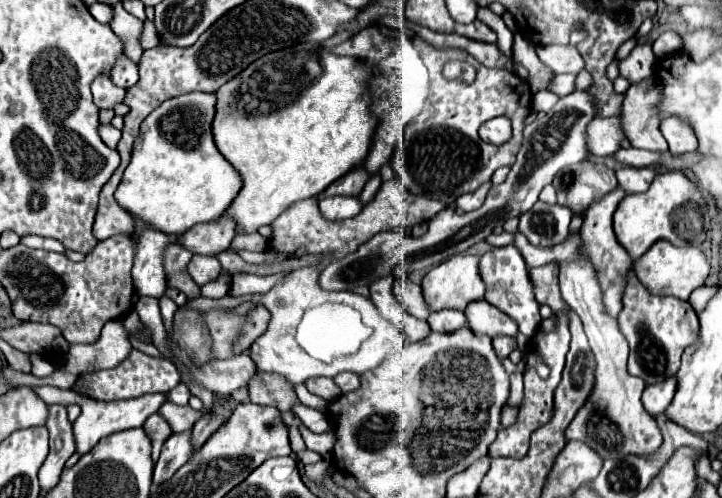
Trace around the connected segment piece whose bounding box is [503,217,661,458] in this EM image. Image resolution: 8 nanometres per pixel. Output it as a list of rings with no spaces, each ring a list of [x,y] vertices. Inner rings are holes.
[[[519,217],[509,218],[503,224],[503,230],[511,232],[514,238],[514,245],[521,252],[527,266],[541,266],[551,260],[559,260],[563,266],[563,300],[575,310],[575,314],[581,318],[585,326],[585,334],[589,338],[591,350],[597,360],[597,384],[593,394],[589,396],[589,402],[581,408],[581,414],[573,420],[573,426],[565,430],[567,440],[583,440],[593,446],[603,458],[619,456],[621,454],[653,454],[661,446],[661,430],[653,418],[645,412],[641,404],[641,394],[645,388],[645,382],[641,378],[627,374],[627,354],[629,346],[621,332],[617,330],[617,320],[609,318],[603,310],[601,302],[601,290],[597,286],[597,278],[593,272],[593,266],[585,262],[585,258],[577,258],[577,242],[579,236],[569,236],[561,246],[551,248],[539,248],[531,246],[530,242],[518,230]]]

